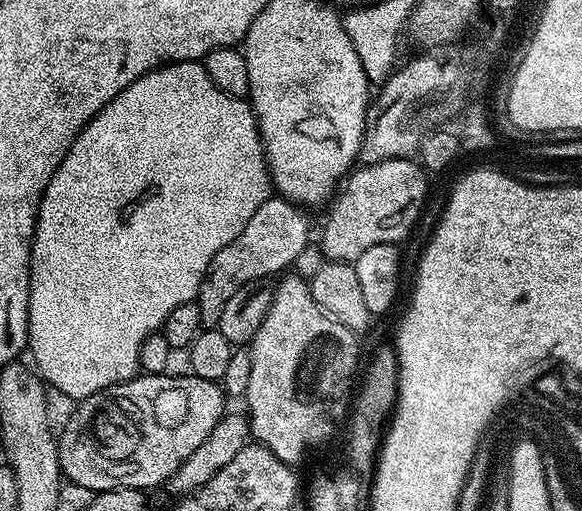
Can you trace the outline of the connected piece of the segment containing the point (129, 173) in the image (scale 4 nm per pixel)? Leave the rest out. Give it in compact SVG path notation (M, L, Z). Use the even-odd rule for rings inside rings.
M173 61L164 63L159 68L153 70L152 73L141 75L133 83L129 83L129 87L125 87L120 91L79 132L77 139L73 143L73 147L69 147L65 159L61 159L61 167L57 167L57 171L53 171L53 179L49 179L49 187L45 187L43 198L39 204L39 214L35 220L35 237L31 240L31 290L29 291L29 303L27 304L27 349L29 350L29 357L31 353L32 359L35 360L33 365L40 378L52 390L55 388L57 392L64 393L67 397L72 397L72 402L75 403L83 401L89 395L97 395L109 387L122 385L124 381L130 381L132 377L140 372L139 356L143 353L143 344L146 343L147 337L153 336L154 333L156 336L162 330L165 319L169 319L169 311L173 311L173 307L177 307L181 303L189 303L198 298L199 288L205 279L205 271L209 267L209 263L213 263L213 255L217 255L217 251L221 251L221 247L225 247L225 243L233 243L233 239L237 239L237 235L241 235L241 231L245 231L245 223L249 223L249 219L253 219L257 207L261 207L261 203L265 203L268 197L272 196L272 193L271 172L267 170L267 156L263 153L263 140L259 137L259 128L257 127L255 113L251 110L251 106L246 100L230 97L229 95L225 95L225 91L218 89L213 83L213 79L209 79L209 75L202 63L199 61Z

